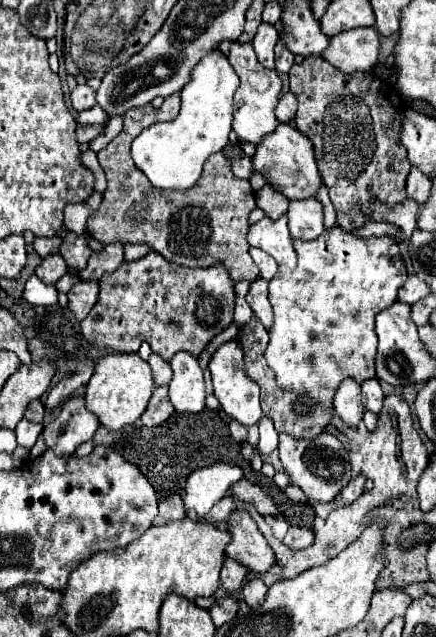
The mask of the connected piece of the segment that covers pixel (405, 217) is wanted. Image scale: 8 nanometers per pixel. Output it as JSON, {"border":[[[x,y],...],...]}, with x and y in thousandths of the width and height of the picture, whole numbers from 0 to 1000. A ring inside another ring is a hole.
{"border":[[[867,316],[853,322],[853,338],[867,347],[885,347],[899,350],[908,356],[917,356],[917,372],[908,372],[908,378],[922,378],[931,372],[945,372],[950,359],[954,359],[954,334],[959,334],[963,322],[954,322],[954,316],[927,316],[917,322],[908,322],[904,328],[890,328],[885,322],[872,322]]]}

